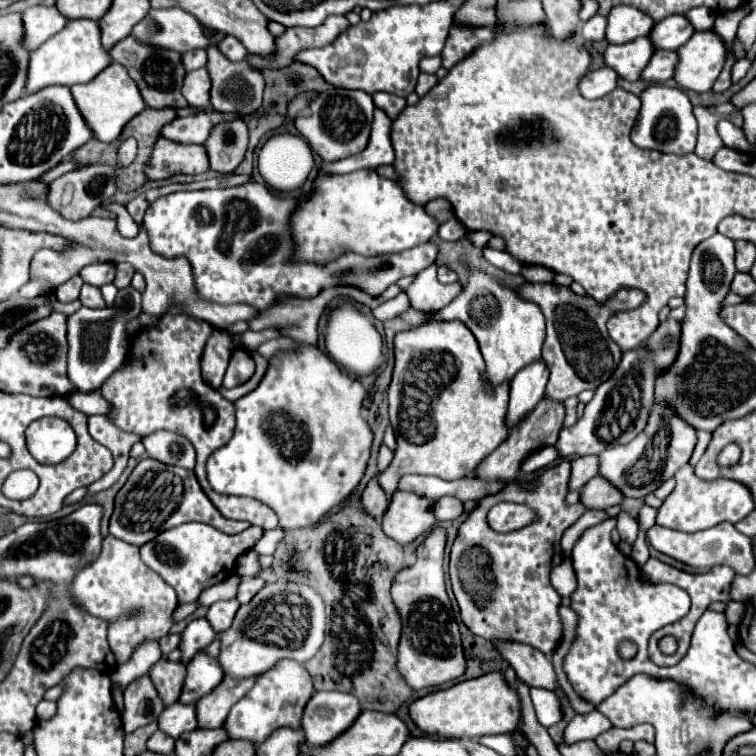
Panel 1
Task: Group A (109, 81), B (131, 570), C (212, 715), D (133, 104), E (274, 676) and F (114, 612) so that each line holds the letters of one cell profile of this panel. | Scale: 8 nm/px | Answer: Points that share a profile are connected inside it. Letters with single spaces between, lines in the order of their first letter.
A D
B F
C
E

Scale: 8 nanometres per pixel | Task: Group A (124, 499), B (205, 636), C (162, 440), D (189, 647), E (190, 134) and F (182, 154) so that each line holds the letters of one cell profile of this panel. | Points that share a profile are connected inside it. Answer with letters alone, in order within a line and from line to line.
A
B D
C
E
F

